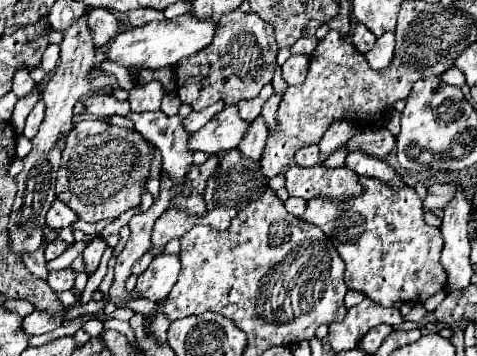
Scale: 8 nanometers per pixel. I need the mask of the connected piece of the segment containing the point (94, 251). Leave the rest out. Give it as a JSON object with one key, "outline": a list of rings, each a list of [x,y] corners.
{"outline":[[[92,239],[90,243],[88,243],[88,247],[84,249],[84,253],[82,253],[82,257],[84,257],[84,267],[86,267],[86,275],[90,277],[96,269],[98,269],[98,265],[100,265],[100,257],[102,257],[102,253],[104,253],[104,249],[106,249],[106,243],[102,241],[102,239]]]}

